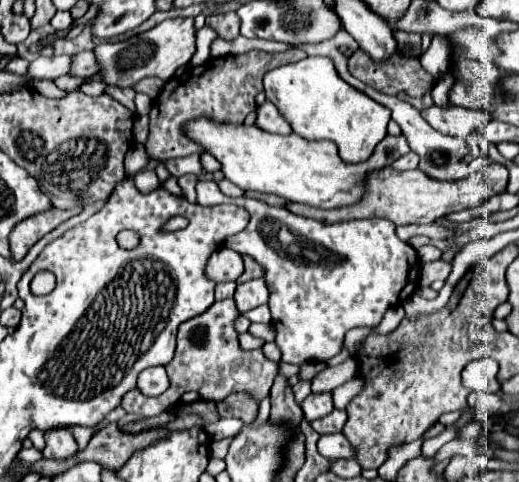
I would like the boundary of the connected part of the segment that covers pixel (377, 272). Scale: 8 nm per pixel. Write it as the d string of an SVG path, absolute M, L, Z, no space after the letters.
M198 181L196 183L196 195L198 195L198 203L200 205L220 205L220 203L234 203L234 205L242 205L248 213L250 213L250 223L248 227L238 233L238 235L232 235L230 239L226 239L226 247L238 251L238 253L246 253L246 255L252 255L264 269L266 269L266 283L268 283L268 289L270 289L270 311L272 311L272 325L276 329L276 345L278 349L282 351L282 361L286 363L294 363L294 365L302 365L306 361L328 361L332 359L334 355L342 353L342 339L346 335L346 331L354 329L354 327L374 327L382 321L384 313L394 307L394 305L400 305L402 301L406 301L414 291L416 291L416 251L412 245L400 241L394 233L394 223L386 221L386 219L352 219L352 221L342 221L342 223L332 223L332 225L326 225L326 223L320 223L320 221L314 221L314 219L306 219L306 217L298 217L294 215L292 211L288 209L280 209L280 207L270 207L258 199L250 199L250 197L240 197L240 199L234 199L234 197L228 197L224 195L216 181Z

